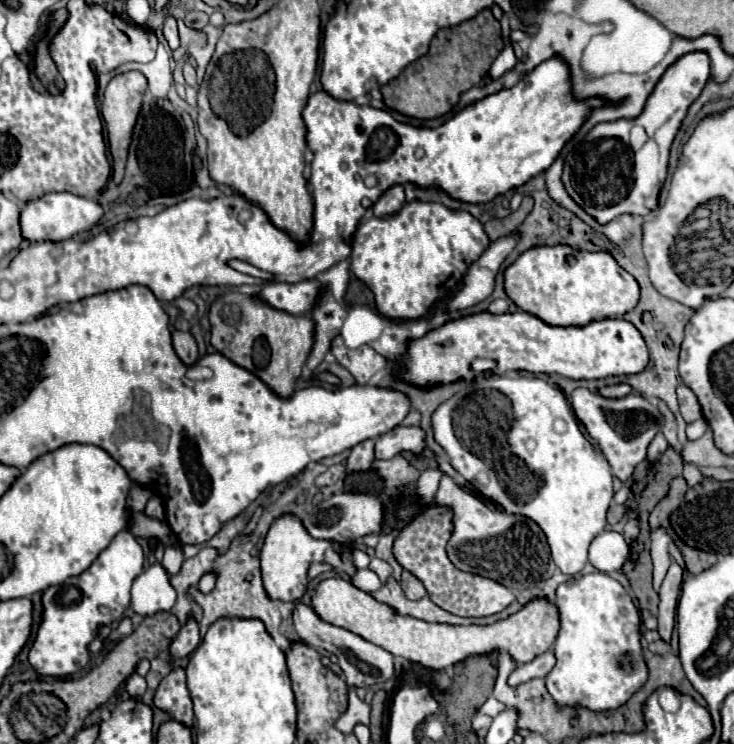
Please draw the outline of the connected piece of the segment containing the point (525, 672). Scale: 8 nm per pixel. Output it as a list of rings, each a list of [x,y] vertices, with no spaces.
[[[545,652],[545,654],[537,656],[535,660],[517,666],[517,668],[509,674],[509,680],[507,680],[507,682],[509,682],[511,686],[519,686],[519,684],[523,684],[523,682],[527,682],[527,680],[533,680],[533,678],[545,678],[545,676],[549,674],[549,670],[553,668],[553,664],[555,664],[553,652]]]

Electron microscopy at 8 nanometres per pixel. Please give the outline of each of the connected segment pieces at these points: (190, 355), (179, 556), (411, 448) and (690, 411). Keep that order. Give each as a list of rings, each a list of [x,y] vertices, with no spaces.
[[[173,332],[173,348],[185,366],[191,366],[199,360],[197,344],[189,332]]]
[[[177,542],[177,544],[167,544],[165,546],[165,556],[163,556],[163,566],[165,566],[165,570],[169,572],[169,574],[177,574],[179,572],[179,568],[181,568],[181,564],[183,564],[183,550],[181,550],[181,544]]]
[[[397,426],[375,440],[375,458],[391,458],[401,452],[421,456],[425,448],[425,430],[421,426]]]
[[[679,384],[677,388],[677,398],[679,398],[679,406],[681,406],[681,414],[685,418],[685,422],[693,422],[703,418],[703,412],[699,408],[699,400],[697,396],[691,392],[691,388],[687,388],[685,384]]]

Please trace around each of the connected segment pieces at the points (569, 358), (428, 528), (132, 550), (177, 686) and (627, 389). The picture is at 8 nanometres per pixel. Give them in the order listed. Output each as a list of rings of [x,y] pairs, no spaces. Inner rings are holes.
[[[481,312],[451,320],[423,338],[411,340],[401,376],[421,388],[459,378],[473,380],[471,362],[475,358],[493,360],[497,366],[491,374],[525,370],[533,374],[559,374],[573,380],[597,380],[643,372],[649,364],[649,350],[639,330],[623,318],[597,320],[587,326],[551,326],[529,312],[501,316]]]
[[[437,504],[429,506],[409,526],[403,528],[399,538],[395,540],[393,554],[405,570],[415,574],[423,582],[429,598],[439,608],[443,608],[451,614],[457,614],[457,616],[465,616],[465,618],[469,618],[469,616],[481,618],[481,616],[491,616],[491,614],[505,610],[511,602],[515,602],[515,594],[509,588],[505,588],[503,584],[499,584],[491,578],[463,572],[451,564],[447,550],[445,550],[447,540],[451,538],[451,532],[453,532],[451,508],[437,506]]]
[[[121,530],[113,542],[97,556],[97,560],[67,584],[49,586],[41,594],[43,614],[27,660],[41,676],[67,678],[81,672],[89,660],[89,644],[97,638],[103,626],[121,620],[131,602],[131,584],[143,570],[143,548],[129,530]]]
[[[177,668],[167,678],[163,678],[155,694],[155,706],[167,710],[175,720],[193,726],[193,704],[191,704],[189,690],[185,686],[183,668]]]
[[[629,384],[605,386],[605,388],[601,388],[601,390],[599,390],[599,394],[601,394],[601,396],[605,396],[605,398],[623,398],[623,396],[627,396],[627,394],[631,394],[631,392],[633,392],[633,388],[631,388]]]

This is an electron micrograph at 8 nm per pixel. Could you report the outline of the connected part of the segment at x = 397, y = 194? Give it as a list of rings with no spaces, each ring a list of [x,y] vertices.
[[[393,186],[373,204],[373,214],[377,218],[395,216],[395,212],[399,212],[399,208],[403,208],[403,204],[405,204],[403,186]]]

